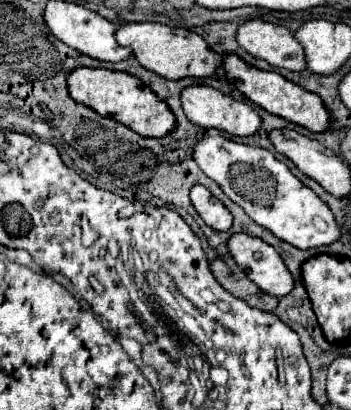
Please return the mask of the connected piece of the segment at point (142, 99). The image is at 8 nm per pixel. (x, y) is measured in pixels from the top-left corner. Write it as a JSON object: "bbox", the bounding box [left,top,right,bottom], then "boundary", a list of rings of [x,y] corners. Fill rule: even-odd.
{"bbox":[68,68,176,138],"boundary":[[[76,68],[68,76],[68,90],[76,102],[90,106],[100,116],[108,116],[122,122],[124,126],[132,128],[142,136],[160,138],[172,132],[172,128],[176,128],[176,116],[172,116],[168,104],[164,104],[164,100],[158,100],[158,96],[132,74],[104,68]]]}

